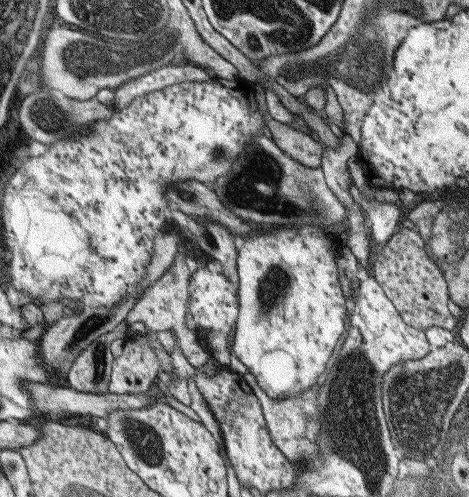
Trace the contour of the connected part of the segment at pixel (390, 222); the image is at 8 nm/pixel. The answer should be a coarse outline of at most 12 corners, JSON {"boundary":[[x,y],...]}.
{"boundary":[[352,182],[350,196],[366,213],[370,239],[385,245],[398,230],[402,201],[368,200]]}

